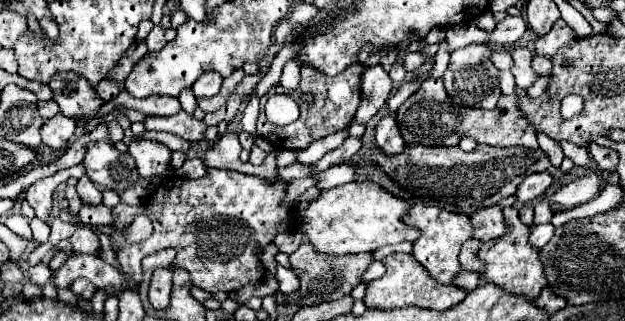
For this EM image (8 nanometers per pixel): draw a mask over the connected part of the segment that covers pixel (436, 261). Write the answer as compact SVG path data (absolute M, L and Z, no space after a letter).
M413 205L405 215L403 221L407 225L413 225L421 231L419 239L413 243L413 257L429 271L429 275L439 281L441 285L447 285L453 281L453 277L461 271L459 265L459 249L461 245L471 239L473 227L467 215L463 213L451 213L447 209L439 207L427 207L427 205Z

